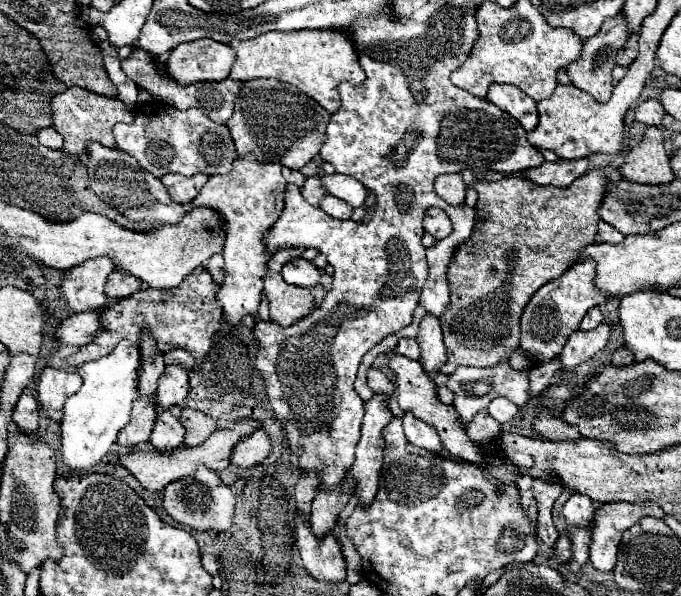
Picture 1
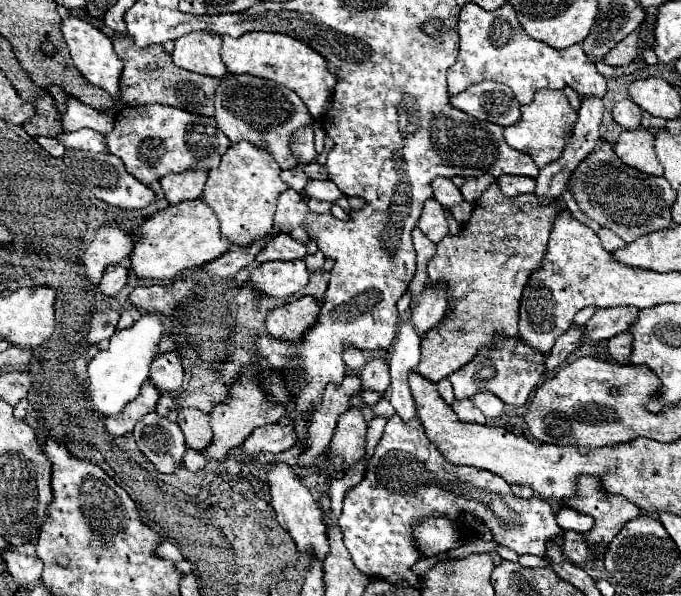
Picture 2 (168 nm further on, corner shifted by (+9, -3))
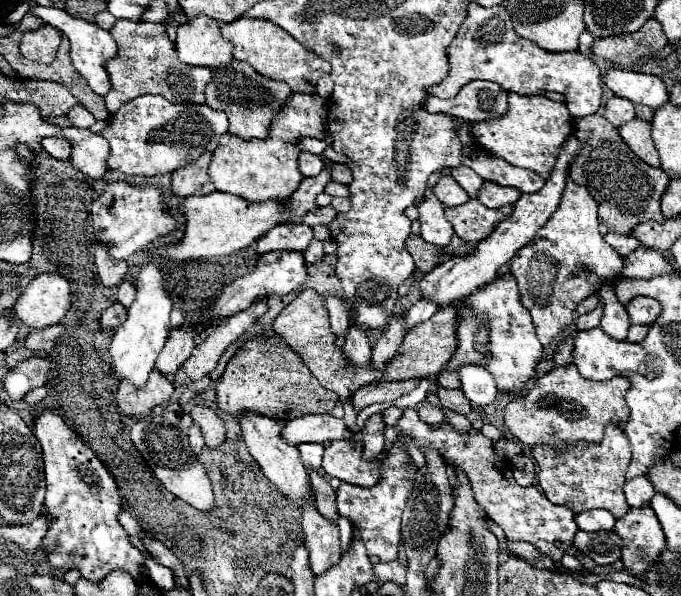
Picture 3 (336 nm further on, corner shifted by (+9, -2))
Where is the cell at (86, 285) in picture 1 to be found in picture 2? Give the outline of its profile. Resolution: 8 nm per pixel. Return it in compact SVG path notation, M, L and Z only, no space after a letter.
M115 222L97 230L95 240L87 246L83 256L85 276L91 286L99 286L103 272L109 264L119 264L133 248L133 236L119 228Z

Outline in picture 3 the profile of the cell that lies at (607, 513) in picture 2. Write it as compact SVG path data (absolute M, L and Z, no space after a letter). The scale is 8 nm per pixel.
M617 425L605 427L605 437L599 443L577 441L569 443L565 451L547 445L535 445L531 449L535 465L537 465L537 481L541 491L551 503L567 505L575 513L591 511L591 509L607 509L615 515L615 519L623 517L629 511L625 501L623 485L625 485L625 471L631 463L631 445L627 435Z

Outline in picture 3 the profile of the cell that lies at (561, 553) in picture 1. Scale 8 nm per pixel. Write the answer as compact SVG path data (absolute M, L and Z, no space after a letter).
M579 531L575 535L575 547L581 553L587 553L597 565L613 565L621 559L623 539L615 531Z

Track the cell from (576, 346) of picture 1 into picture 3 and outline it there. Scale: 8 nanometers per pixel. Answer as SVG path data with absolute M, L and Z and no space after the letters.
M635 297L627 305L627 313L633 325L651 325L661 315L661 303L653 297Z

